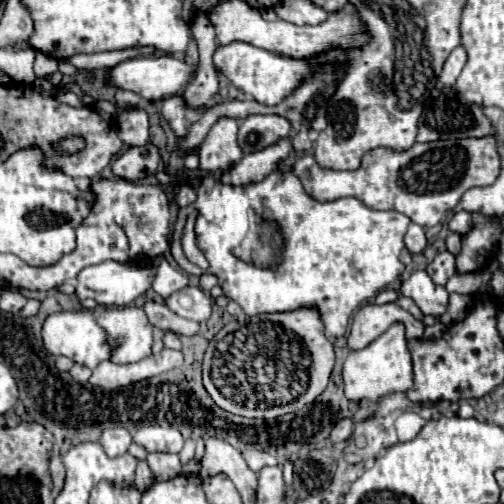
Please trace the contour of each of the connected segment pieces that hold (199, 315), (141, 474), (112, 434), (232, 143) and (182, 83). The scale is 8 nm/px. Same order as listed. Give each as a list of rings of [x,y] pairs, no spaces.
[[[186,286],[180,292],[174,292],[166,298],[166,306],[182,318],[204,322],[212,314],[212,298],[202,288]]]
[[[140,462],[138,468],[136,468],[136,486],[140,492],[144,492],[144,488],[148,488],[148,484],[152,484],[152,472],[148,468],[146,462]]]
[[[112,428],[112,430],[104,430],[100,444],[104,448],[104,452],[112,458],[122,456],[128,452],[130,444],[132,444],[132,434],[126,428]]]
[[[220,118],[200,144],[200,170],[204,174],[218,174],[226,170],[232,160],[240,160],[238,122],[234,118]]]
[[[138,56],[124,60],[116,64],[114,68],[108,68],[106,84],[122,90],[132,90],[148,100],[164,100],[174,94],[182,94],[184,88],[192,80],[192,66],[188,66],[184,60],[178,60],[174,56]]]

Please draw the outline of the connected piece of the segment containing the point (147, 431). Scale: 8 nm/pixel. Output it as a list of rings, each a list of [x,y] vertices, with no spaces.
[[[144,426],[144,428],[136,430],[134,442],[140,444],[146,452],[174,452],[174,454],[178,454],[182,450],[184,438],[174,428]]]

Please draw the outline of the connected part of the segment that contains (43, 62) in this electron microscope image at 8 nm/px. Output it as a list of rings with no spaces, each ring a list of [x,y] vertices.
[[[42,52],[36,56],[34,74],[36,74],[38,78],[44,78],[44,76],[48,76],[48,74],[56,72],[56,70],[58,70],[58,62],[56,62],[54,58],[50,58],[50,56],[44,56]]]

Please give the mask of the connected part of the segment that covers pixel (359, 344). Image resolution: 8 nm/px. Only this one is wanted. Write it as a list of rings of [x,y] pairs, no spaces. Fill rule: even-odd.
[[[394,302],[384,304],[384,306],[366,304],[352,318],[352,328],[348,334],[348,348],[350,350],[366,348],[370,342],[374,342],[380,334],[384,334],[396,322],[404,324],[408,340],[422,338],[424,324],[416,320],[410,312],[402,310],[398,304]]]

